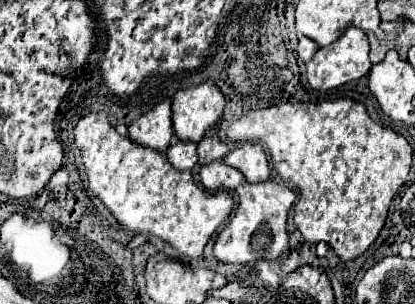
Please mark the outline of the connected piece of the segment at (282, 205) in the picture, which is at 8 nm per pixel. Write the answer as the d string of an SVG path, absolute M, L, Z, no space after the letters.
M259 182L259 184L243 184L237 190L239 208L225 230L217 236L213 254L223 264L249 264L257 260L277 260L283 250L289 246L287 232L287 214L295 202L295 192L291 188L283 188L277 182Z

